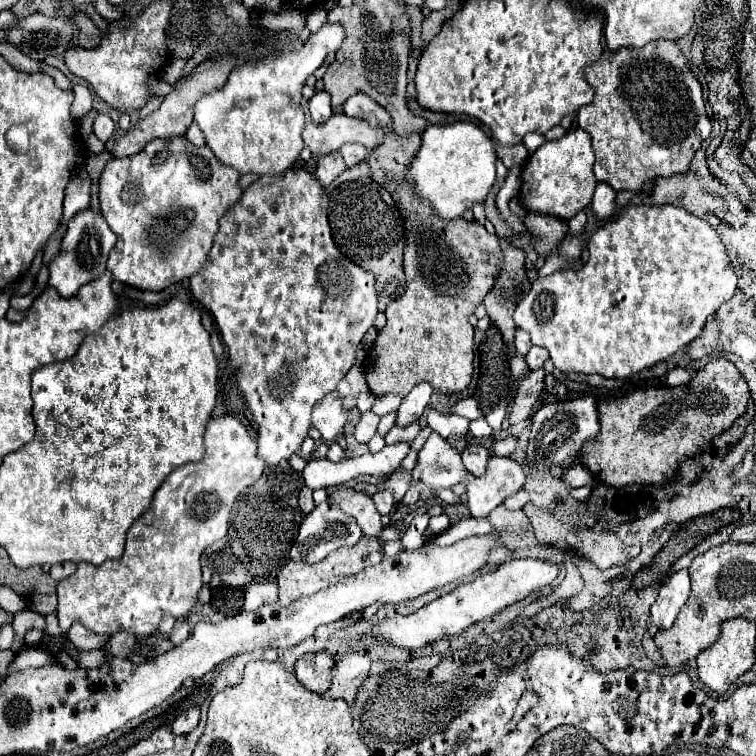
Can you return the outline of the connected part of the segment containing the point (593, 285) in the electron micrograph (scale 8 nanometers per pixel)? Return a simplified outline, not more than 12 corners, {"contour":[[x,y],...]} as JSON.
{"contour":[[625,206],[513,318],[561,372],[627,378],[735,294],[719,234]]}

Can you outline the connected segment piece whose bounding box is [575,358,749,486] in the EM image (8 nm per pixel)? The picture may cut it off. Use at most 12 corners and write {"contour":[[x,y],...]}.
{"contour":[[717,358],[599,402],[577,452],[603,484],[669,482],[747,408]]}

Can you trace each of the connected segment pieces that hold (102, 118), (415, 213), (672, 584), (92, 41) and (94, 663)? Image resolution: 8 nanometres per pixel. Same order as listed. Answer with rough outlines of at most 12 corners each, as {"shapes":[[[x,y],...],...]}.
{"shapes":[[[109,116],[95,118],[93,132],[103,144],[115,132],[115,122]],[[389,134],[373,180],[405,220],[403,296],[365,362],[375,396],[467,390],[469,314],[501,270],[477,220],[405,180],[421,134]],[[689,570],[661,582],[653,622],[671,628],[691,592]],[[73,12],[79,46],[99,46],[101,32],[85,12]],[[105,650],[79,654],[81,668],[97,668],[105,662]]]}

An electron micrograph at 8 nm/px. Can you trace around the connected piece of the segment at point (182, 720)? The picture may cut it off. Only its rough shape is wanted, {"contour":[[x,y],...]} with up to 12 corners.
{"contour":[[199,706],[181,712],[171,732],[189,734],[199,722]]}

